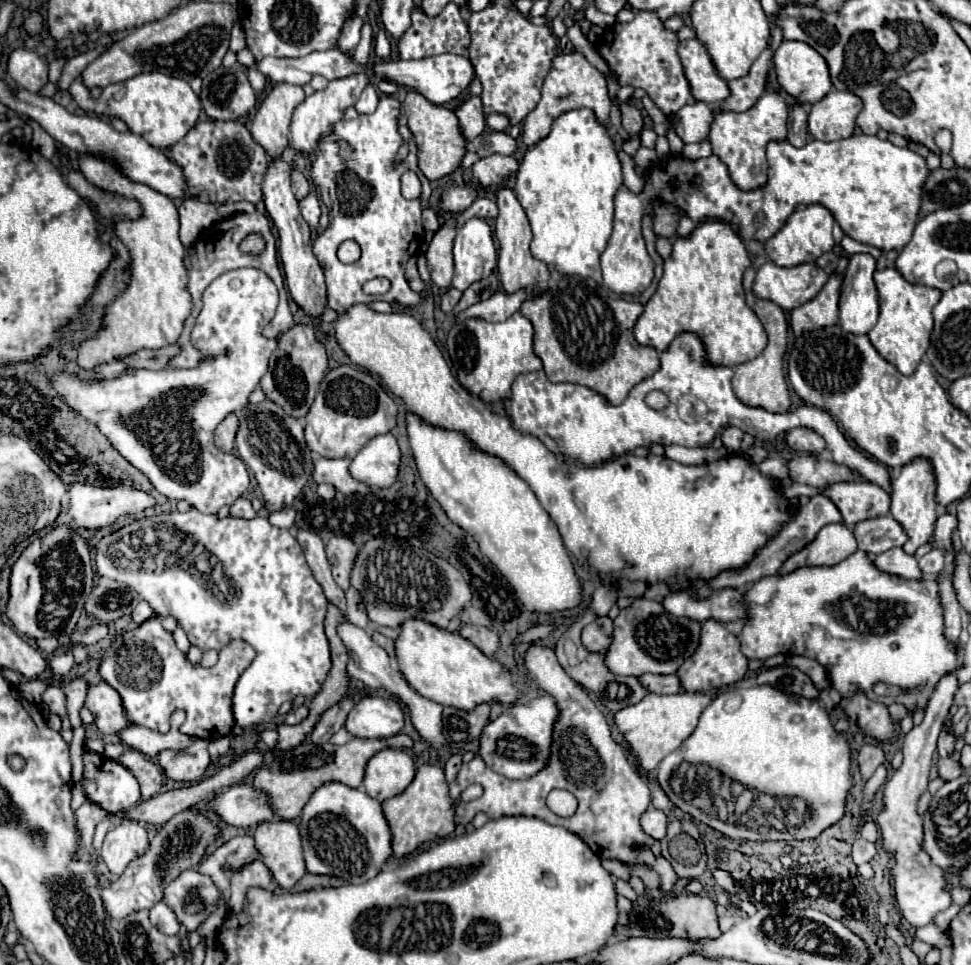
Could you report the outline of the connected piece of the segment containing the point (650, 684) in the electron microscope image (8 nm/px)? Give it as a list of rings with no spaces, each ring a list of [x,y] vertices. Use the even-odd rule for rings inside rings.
[[[642,674],[642,676],[638,676],[638,680],[652,694],[678,694],[680,692],[680,680],[674,674],[670,674],[670,676]]]

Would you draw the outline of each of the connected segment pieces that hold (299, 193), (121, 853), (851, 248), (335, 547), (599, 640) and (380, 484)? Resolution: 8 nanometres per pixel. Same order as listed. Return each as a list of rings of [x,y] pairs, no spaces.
[[[292,170],[292,192],[298,200],[302,200],[308,192],[310,192],[310,184],[306,180],[306,176],[300,172],[300,170]]]
[[[124,820],[108,830],[100,854],[112,874],[122,874],[126,864],[146,850],[146,844],[148,836],[144,826],[134,820]]]
[[[844,236],[844,238],[842,238],[842,248],[846,250],[846,254],[866,252],[866,254],[872,254],[874,258],[880,258],[880,254],[882,254],[878,248],[874,248],[874,246],[870,246],[870,244],[862,244],[862,242],[858,242],[858,240],[852,240],[850,236]]]
[[[334,536],[328,540],[328,560],[332,566],[334,582],[342,588],[350,588],[350,572],[354,568],[360,546],[348,536]]]
[[[598,616],[582,630],[584,648],[602,654],[610,644],[610,632],[612,632],[612,620],[608,616]]]
[[[382,434],[370,440],[362,452],[352,460],[350,474],[372,486],[372,488],[388,488],[398,478],[400,466],[400,448],[392,434]]]

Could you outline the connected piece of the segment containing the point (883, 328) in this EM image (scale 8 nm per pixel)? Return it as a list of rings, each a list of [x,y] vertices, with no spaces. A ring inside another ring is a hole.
[[[896,268],[876,270],[874,282],[880,296],[880,318],[876,326],[868,332],[870,342],[880,352],[882,358],[886,358],[890,364],[894,364],[902,374],[912,374],[916,364],[922,360],[928,344],[930,344],[930,332],[932,332],[932,308],[940,300],[942,292],[936,288],[910,284],[904,280],[904,276]]]

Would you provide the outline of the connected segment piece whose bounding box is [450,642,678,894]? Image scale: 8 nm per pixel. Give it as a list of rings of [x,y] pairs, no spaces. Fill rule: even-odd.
[[[530,644],[524,656],[524,666],[530,676],[538,682],[538,686],[556,698],[558,718],[552,730],[552,746],[548,764],[534,776],[526,780],[510,780],[502,774],[496,774],[492,768],[484,764],[480,756],[474,756],[468,764],[464,764],[450,784],[450,796],[460,800],[460,794],[466,786],[478,782],[484,788],[484,794],[472,802],[458,802],[456,806],[456,822],[470,824],[478,812],[484,812],[490,820],[498,820],[502,816],[536,816],[548,824],[564,826],[566,830],[580,836],[594,854],[600,858],[616,858],[624,864],[644,864],[654,870],[660,878],[660,892],[670,892],[676,882],[678,874],[674,872],[672,864],[662,856],[660,842],[648,836],[642,826],[640,818],[650,806],[650,788],[644,778],[630,766],[622,748],[612,740],[610,726],[600,712],[600,708],[592,702],[588,692],[578,686],[570,674],[560,666],[554,650],[544,644]],[[560,788],[568,790],[578,798],[578,810],[570,818],[556,816],[546,806],[546,796],[550,790]],[[620,796],[624,796],[624,820],[618,818],[622,806]]]

